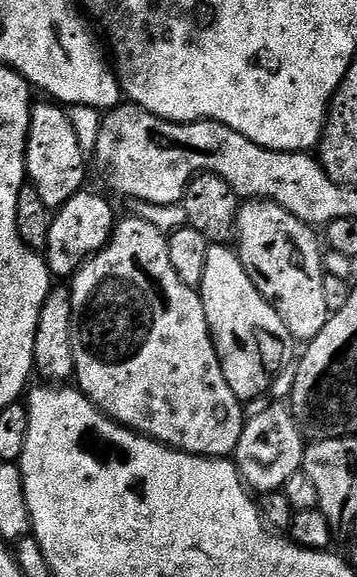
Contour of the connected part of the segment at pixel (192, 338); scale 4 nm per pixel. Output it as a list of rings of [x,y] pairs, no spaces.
[[[133,217],[119,222],[114,228],[114,236],[109,245],[103,251],[97,251],[90,256],[72,277],[69,284],[70,304],[72,305],[72,357],[74,358],[74,373],[77,386],[86,398],[93,401],[95,407],[107,415],[116,423],[129,427],[131,431],[154,439],[165,447],[171,447],[173,451],[183,451],[189,455],[203,455],[205,459],[220,459],[233,456],[238,448],[240,433],[244,426],[244,407],[228,389],[228,381],[224,381],[224,369],[218,360],[218,354],[214,348],[214,338],[210,336],[210,326],[204,313],[202,296],[195,288],[184,285],[172,269],[172,257],[168,257],[167,232],[156,229],[156,225],[148,225],[148,221],[140,221]]]

